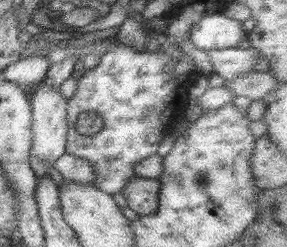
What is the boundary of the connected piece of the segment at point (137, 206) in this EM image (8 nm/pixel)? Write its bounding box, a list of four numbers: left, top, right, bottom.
[123,177,160,216]

